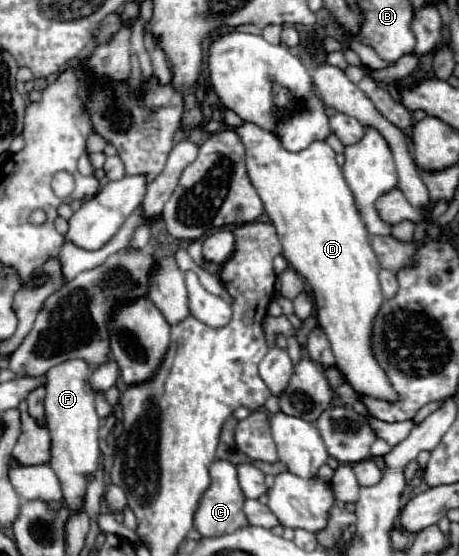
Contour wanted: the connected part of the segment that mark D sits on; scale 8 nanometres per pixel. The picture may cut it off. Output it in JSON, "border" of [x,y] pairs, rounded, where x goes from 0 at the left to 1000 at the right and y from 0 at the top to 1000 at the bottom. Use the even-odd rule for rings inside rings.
{"border":[[[532,221],[514,232],[514,239],[527,246],[536,261],[536,304],[545,315],[549,333],[558,336],[566,358],[575,362],[580,383],[606,419],[606,430],[619,448],[619,462],[632,473],[632,480],[654,491],[671,513],[680,516],[684,545],[688,545],[688,570],[693,588],[710,599],[732,656],[763,689],[763,696],[780,710],[819,714],[845,725],[867,721],[867,707],[850,692],[841,667],[824,656],[815,631],[810,631],[810,599],[815,599],[815,570],[824,567],[824,556],[832,552],[837,531],[824,505],[824,466],[806,441],[806,423],[797,415],[793,397],[784,394],[784,383],[771,369],[771,354],[763,347],[763,336],[749,326],[745,304],[732,293],[732,275],[710,254],[684,254],[675,264],[667,264],[654,275],[632,275],[614,264],[610,250],[575,232],[566,232],[553,221]]]}

